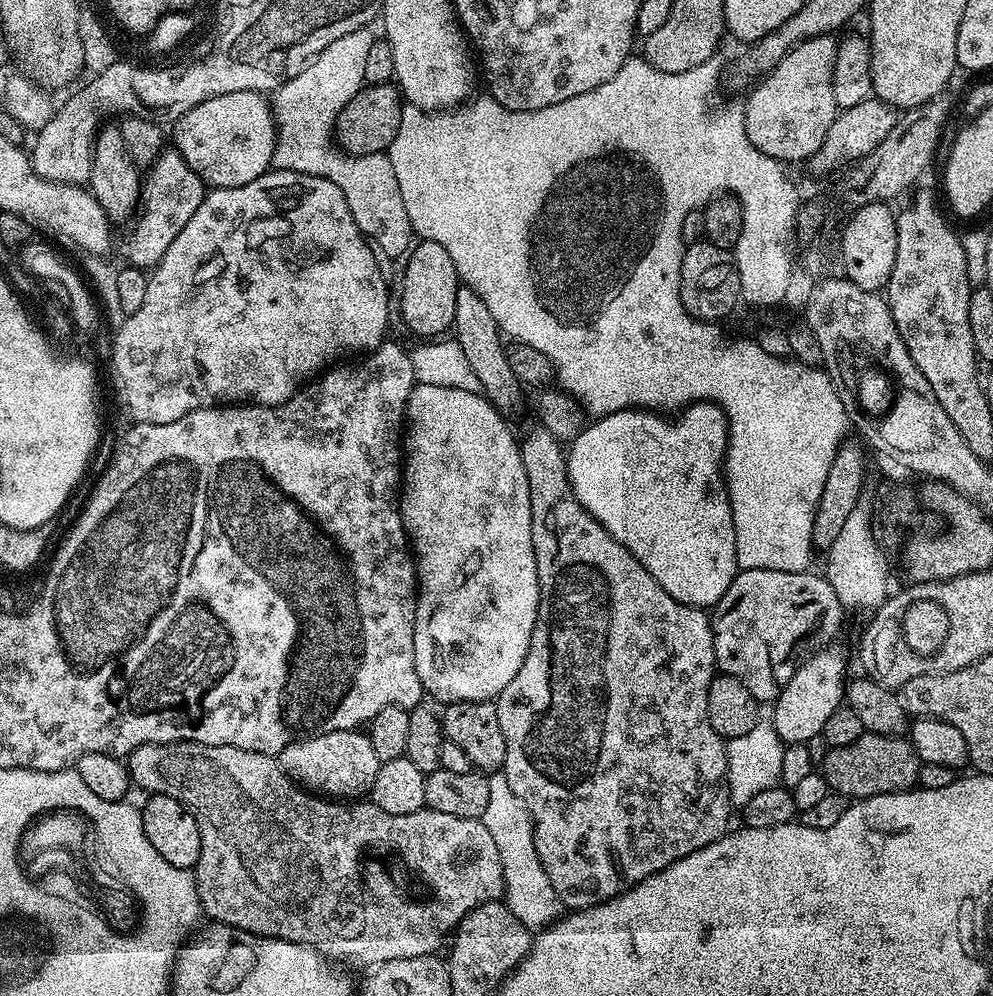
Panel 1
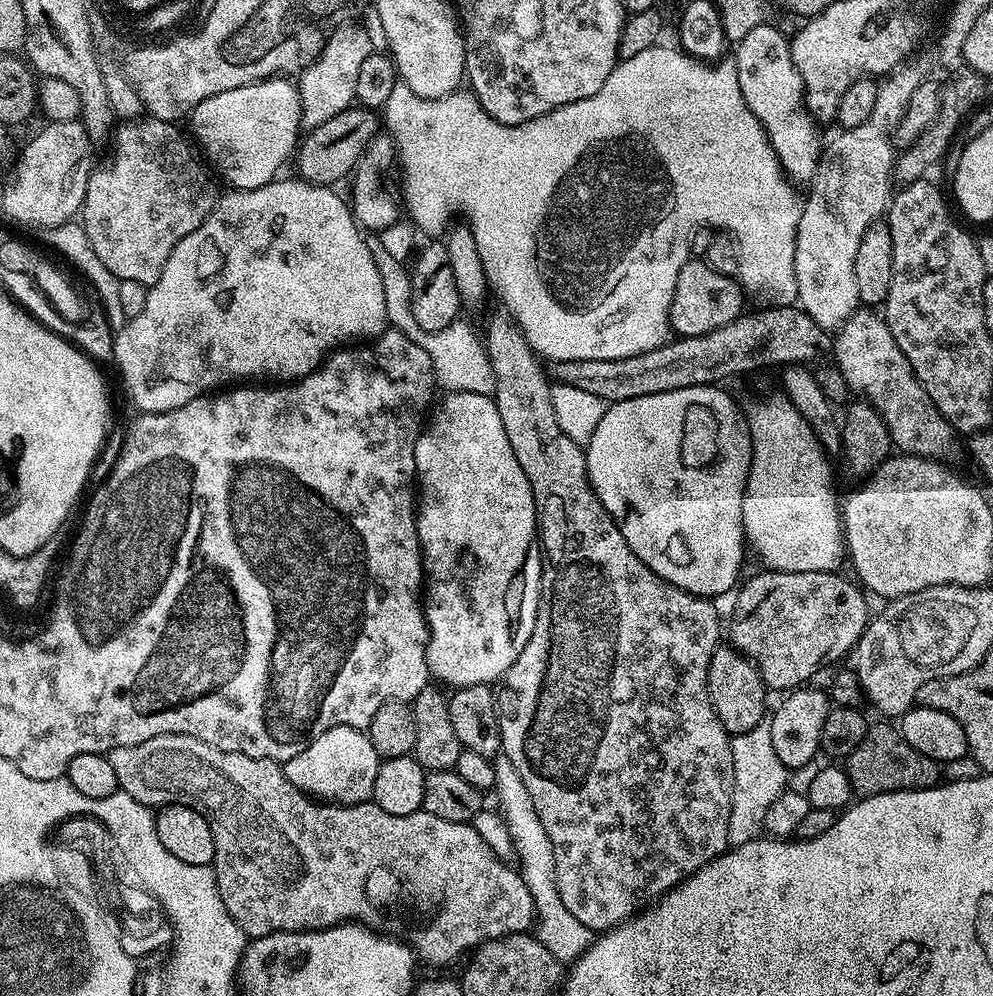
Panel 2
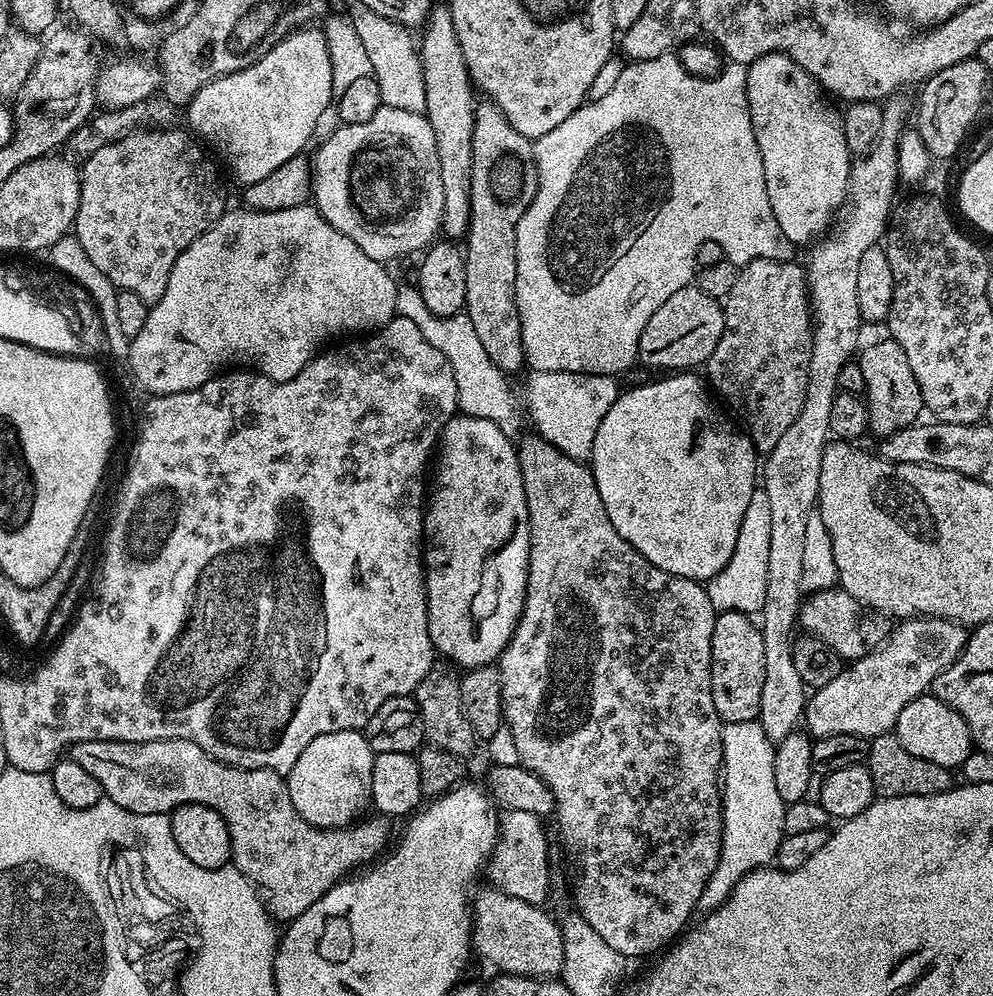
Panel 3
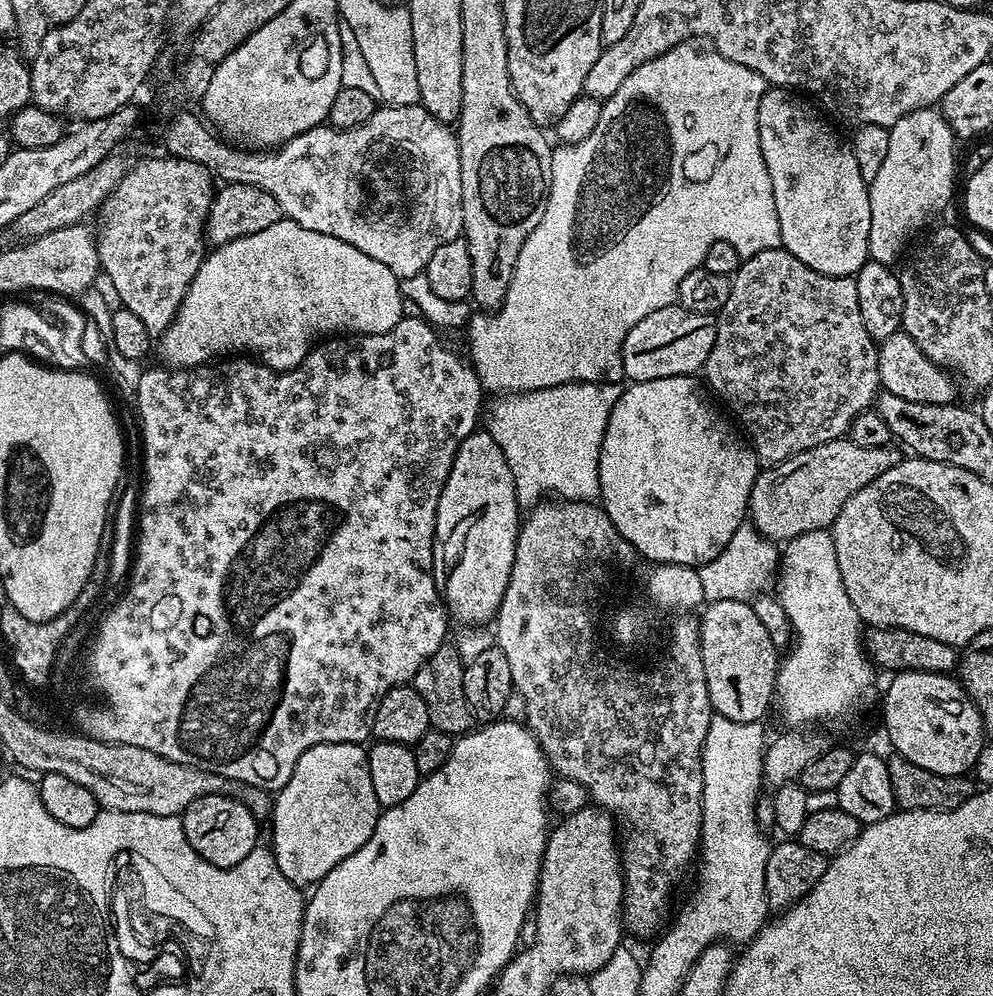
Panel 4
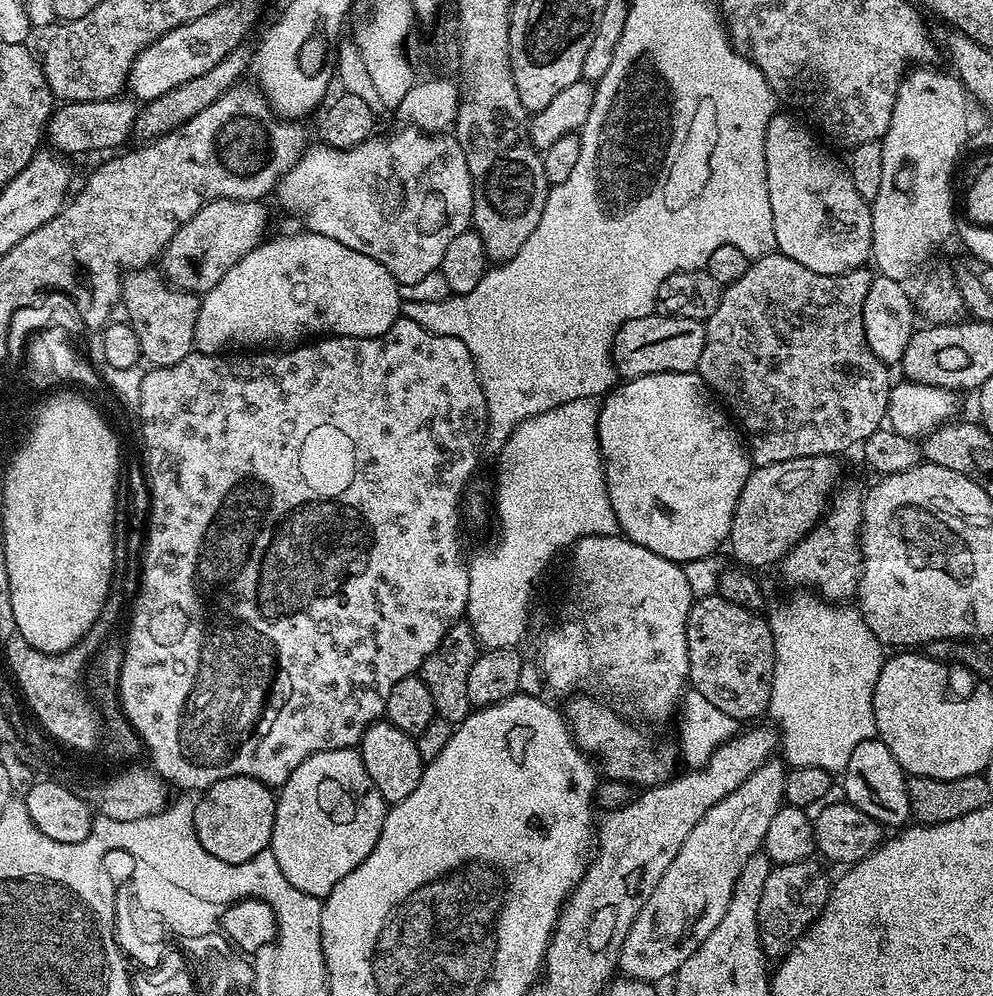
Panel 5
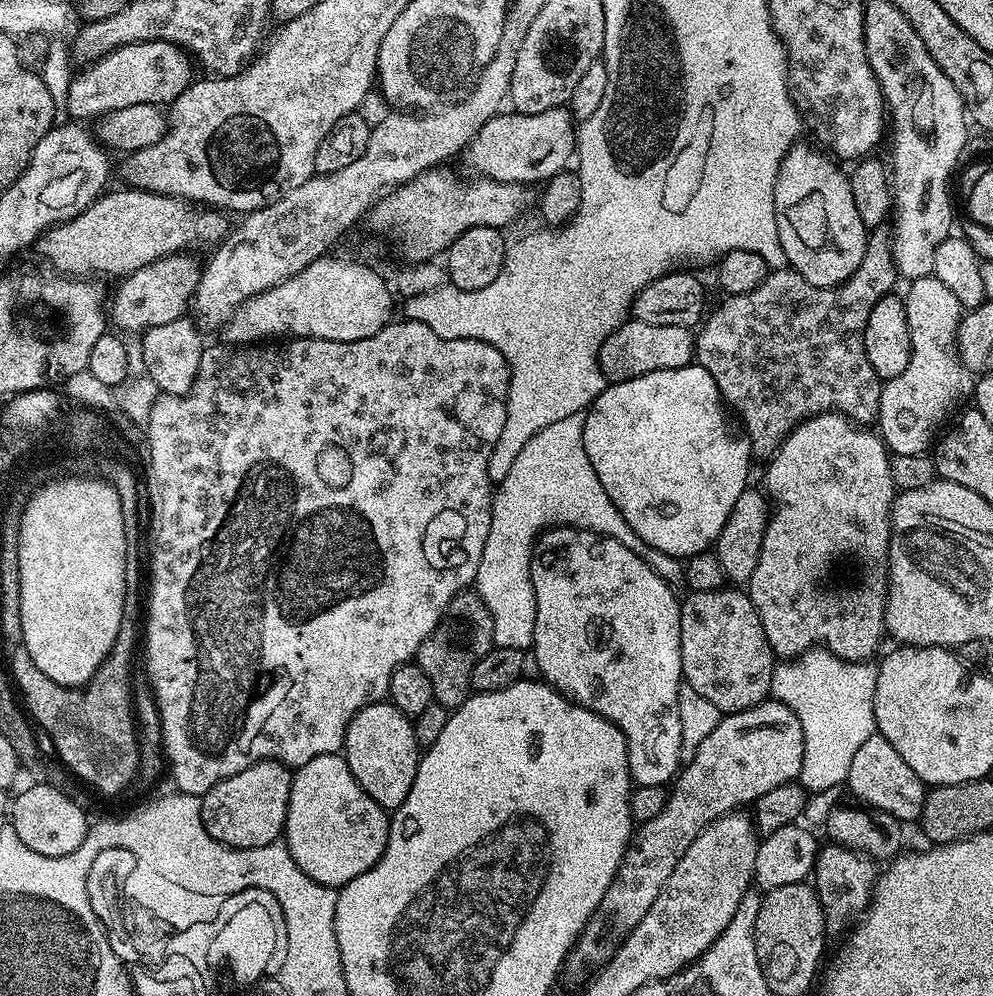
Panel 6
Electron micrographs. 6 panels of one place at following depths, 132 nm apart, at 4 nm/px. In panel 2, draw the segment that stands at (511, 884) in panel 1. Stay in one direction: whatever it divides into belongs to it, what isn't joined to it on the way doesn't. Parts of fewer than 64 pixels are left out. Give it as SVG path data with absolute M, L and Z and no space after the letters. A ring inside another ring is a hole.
M501 754L495 757L496 783L494 794L500 799L499 811L509 828L513 839L515 859L520 859L518 871L526 882L526 890L530 890L530 898L534 898L536 907L535 923L540 924L536 932L538 940L563 964L574 962L592 944L594 936L562 902L558 895L558 882L554 874L554 846L550 846L550 834L546 834L546 826L542 826L542 818L538 818L538 810L534 810L534 798L530 798L530 790L526 790L526 782L522 782L518 770L514 770L514 762Z

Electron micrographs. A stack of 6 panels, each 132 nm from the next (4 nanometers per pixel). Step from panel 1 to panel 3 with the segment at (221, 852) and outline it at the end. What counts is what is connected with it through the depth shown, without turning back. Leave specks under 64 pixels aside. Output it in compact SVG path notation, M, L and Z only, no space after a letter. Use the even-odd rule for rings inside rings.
M91 740L72 745L70 758L98 778L107 799L134 814L168 814L183 804L201 804L210 806L210 810L218 810L230 830L231 863L257 889L272 895L267 897L266 907L276 922L297 920L302 913L310 910L310 906L314 906L314 902L318 902L318 898L322 898L322 894L326 894L326 890L333 888L353 870L371 865L389 847L387 819L364 818L346 828L316 828L303 820L298 810L294 810L287 779L281 773L269 768L235 768L233 764L224 764L206 754L206 750L193 740L151 740L141 744ZM495 886L474 896L472 947L501 973L514 976L556 978L563 970L563 935L559 923L538 904L511 897Z

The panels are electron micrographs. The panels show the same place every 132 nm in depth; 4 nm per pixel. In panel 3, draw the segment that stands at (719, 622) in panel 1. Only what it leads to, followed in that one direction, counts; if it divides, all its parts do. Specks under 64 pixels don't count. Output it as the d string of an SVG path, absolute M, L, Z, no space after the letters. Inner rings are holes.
M839 586L811 593L800 605L798 624L805 633L819 636L845 662L860 660L879 648L890 631L889 621L881 613L875 608L865 608L858 598Z

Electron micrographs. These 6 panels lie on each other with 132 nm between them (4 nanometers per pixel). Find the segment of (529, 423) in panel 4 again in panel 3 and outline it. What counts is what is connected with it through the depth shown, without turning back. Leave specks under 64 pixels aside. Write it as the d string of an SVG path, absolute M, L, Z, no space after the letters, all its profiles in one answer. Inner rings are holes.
M400 282L396 285L396 315L410 318L410 322L414 322L418 330L422 330L422 338L426 338L426 342L430 342L430 346L434 346L434 350L439 350L446 357L446 362L450 362L450 370L454 370L454 383L458 386L459 411L465 416L486 418L498 425L508 436L515 437L520 428L520 400L508 381L511 380L509 373L490 362L490 354L486 354L470 318L466 314L433 314L426 307L419 288L412 282ZM532 372L524 392L524 408L532 419L535 435L541 436L570 458L587 461L594 450L594 438L606 410L620 397L616 376L591 376L585 372Z

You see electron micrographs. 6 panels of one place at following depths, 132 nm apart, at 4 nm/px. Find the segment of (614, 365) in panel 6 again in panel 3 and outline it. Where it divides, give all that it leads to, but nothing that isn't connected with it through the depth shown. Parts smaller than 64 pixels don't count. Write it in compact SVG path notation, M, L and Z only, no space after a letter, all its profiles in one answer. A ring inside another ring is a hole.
M689 286L670 294L658 310L646 322L638 342L639 363L653 364L656 368L668 368L669 373L676 374L681 370L696 370L696 367L707 365L718 338L722 338L724 329L724 309L721 301L715 296L707 296L702 289Z

